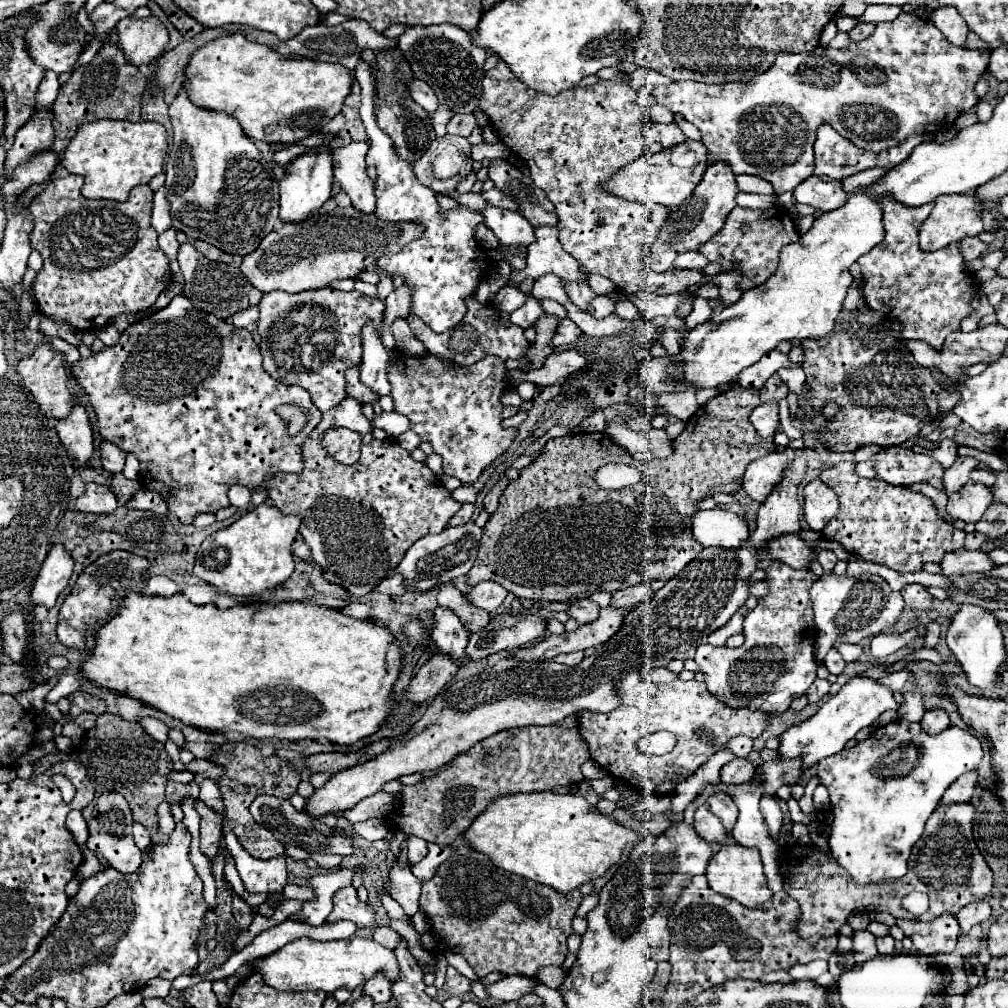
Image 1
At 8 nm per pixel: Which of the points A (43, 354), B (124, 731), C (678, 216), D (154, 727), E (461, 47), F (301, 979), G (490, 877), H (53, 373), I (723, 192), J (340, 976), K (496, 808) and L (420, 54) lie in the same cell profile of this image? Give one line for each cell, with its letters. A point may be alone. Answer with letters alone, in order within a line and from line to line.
A H
B
C I
D
E L
F J
G
K

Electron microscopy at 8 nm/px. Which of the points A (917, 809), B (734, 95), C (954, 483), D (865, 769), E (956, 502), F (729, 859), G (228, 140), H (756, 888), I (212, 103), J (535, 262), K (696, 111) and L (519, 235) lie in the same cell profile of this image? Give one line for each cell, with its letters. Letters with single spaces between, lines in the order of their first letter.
A D
B K
C
E
F H
G
I
J
L

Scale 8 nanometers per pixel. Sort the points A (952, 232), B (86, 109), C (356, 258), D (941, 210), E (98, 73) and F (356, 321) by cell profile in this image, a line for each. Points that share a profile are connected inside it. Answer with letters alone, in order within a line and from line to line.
A D
B E
C
F

